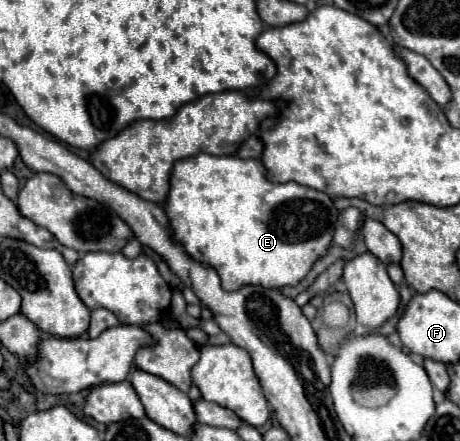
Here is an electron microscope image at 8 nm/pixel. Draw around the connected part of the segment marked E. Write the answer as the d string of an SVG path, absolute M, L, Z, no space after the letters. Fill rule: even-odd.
M203 152L173 164L169 194L163 202L163 210L169 216L173 240L181 244L193 260L213 268L221 278L221 286L229 292L251 284L263 288L283 288L303 280L313 262L327 252L333 238L333 224L337 222L339 214L339 210L333 208L331 196L325 192L301 186L297 182L269 182L259 160L211 156Z

